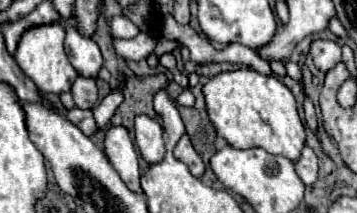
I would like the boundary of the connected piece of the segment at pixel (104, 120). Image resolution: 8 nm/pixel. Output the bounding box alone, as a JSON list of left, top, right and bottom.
[94,79,126,131]

